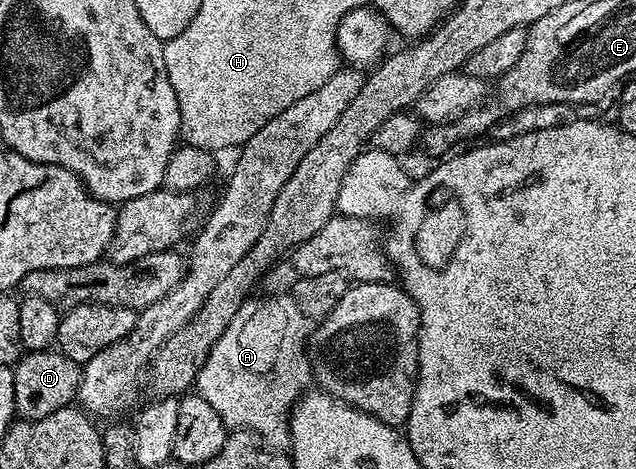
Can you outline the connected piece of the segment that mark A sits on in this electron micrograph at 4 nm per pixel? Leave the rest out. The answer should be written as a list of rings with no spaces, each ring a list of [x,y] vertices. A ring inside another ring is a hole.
[[[269,297],[273,298],[261,298],[258,302],[247,300],[239,308],[239,312],[235,312],[235,320],[227,324],[223,336],[219,336],[203,368],[197,373],[195,390],[203,400],[207,400],[207,404],[211,404],[211,408],[215,408],[215,412],[219,412],[226,427],[254,430],[270,447],[285,448],[290,445],[291,408],[297,405],[311,382],[307,357],[311,320],[306,314],[299,312],[292,297]]]

